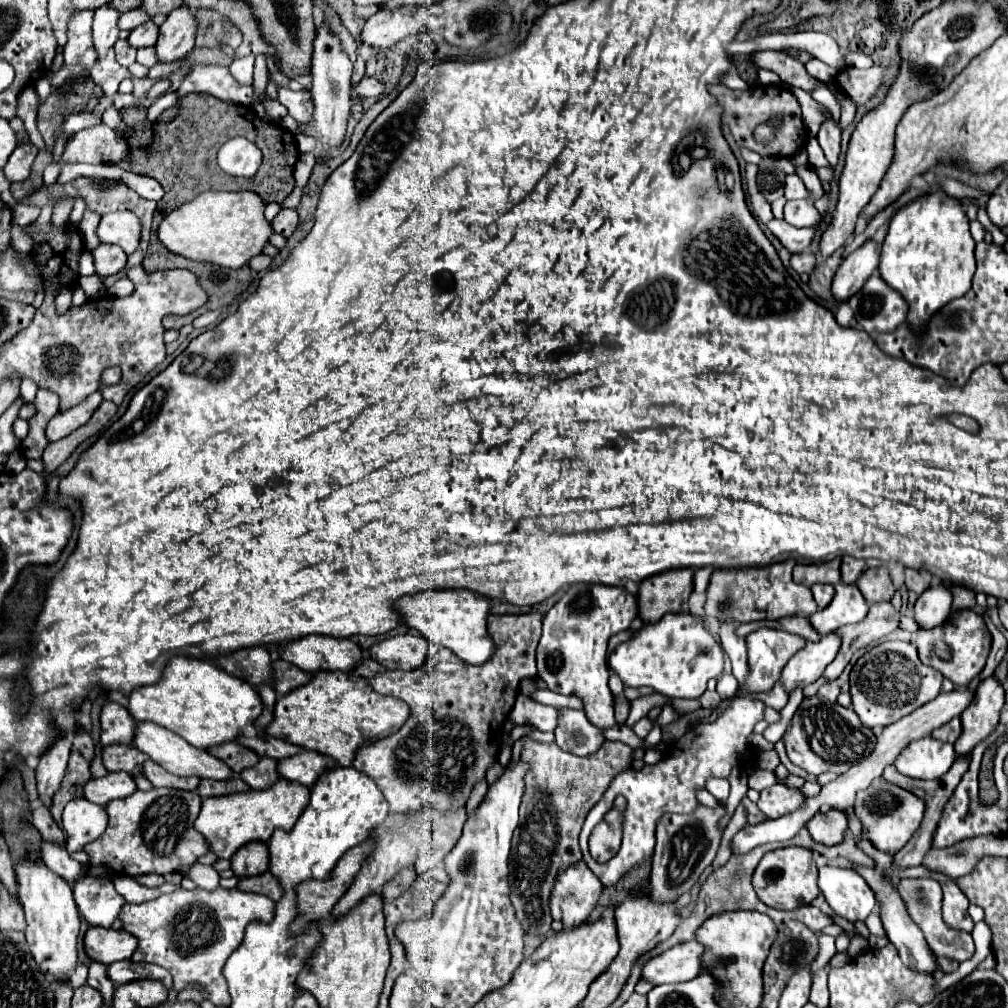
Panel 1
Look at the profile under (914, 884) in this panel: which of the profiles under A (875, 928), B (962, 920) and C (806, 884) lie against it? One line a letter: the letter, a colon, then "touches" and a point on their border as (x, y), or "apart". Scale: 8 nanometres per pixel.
A: apart
B: touches (942, 915)
C: apart

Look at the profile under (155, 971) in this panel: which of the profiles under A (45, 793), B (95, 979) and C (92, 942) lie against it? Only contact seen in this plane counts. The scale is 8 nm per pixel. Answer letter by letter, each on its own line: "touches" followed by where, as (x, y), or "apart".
A: apart
B: touches (108, 977)
C: touches (118, 961)

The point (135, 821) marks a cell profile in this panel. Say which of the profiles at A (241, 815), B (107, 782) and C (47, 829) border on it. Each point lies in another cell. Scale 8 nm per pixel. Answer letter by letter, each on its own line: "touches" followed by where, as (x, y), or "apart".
A: touches (200, 831)
B: touches (122, 797)
C: apart

